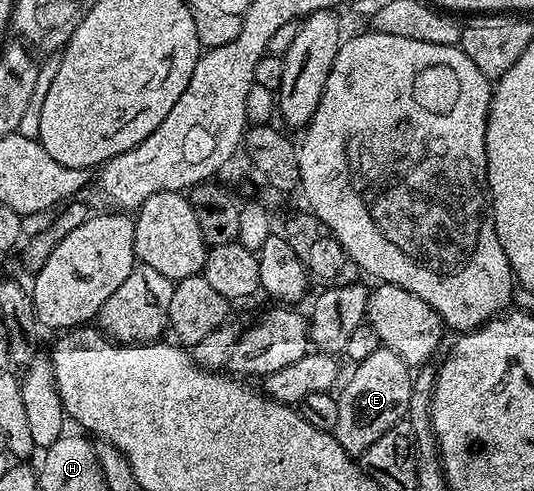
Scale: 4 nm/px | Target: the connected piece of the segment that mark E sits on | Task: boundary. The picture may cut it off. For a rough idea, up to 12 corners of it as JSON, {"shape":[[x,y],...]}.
{"shape":[[382,346],[337,392],[333,435],[359,458],[410,413],[413,372]]}

